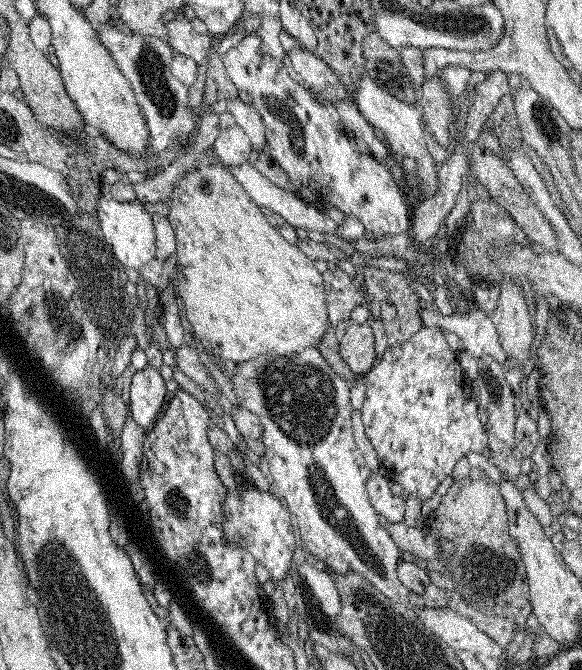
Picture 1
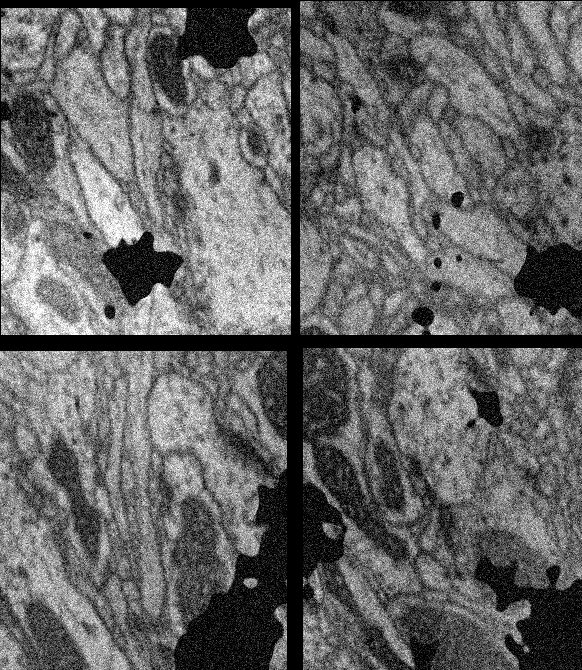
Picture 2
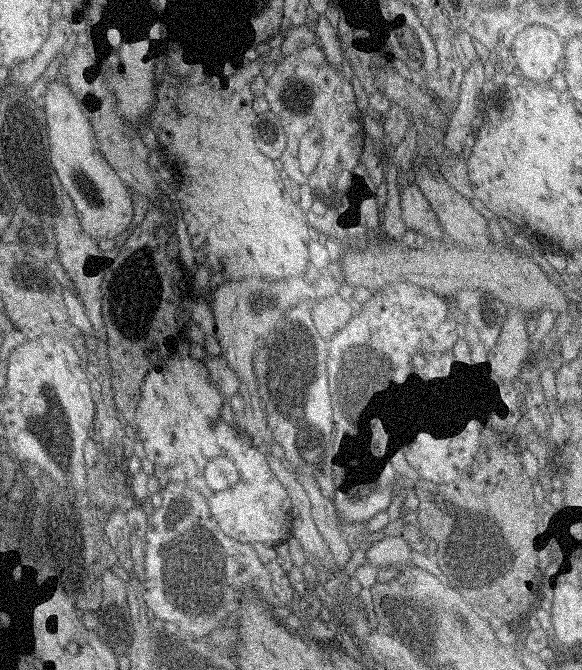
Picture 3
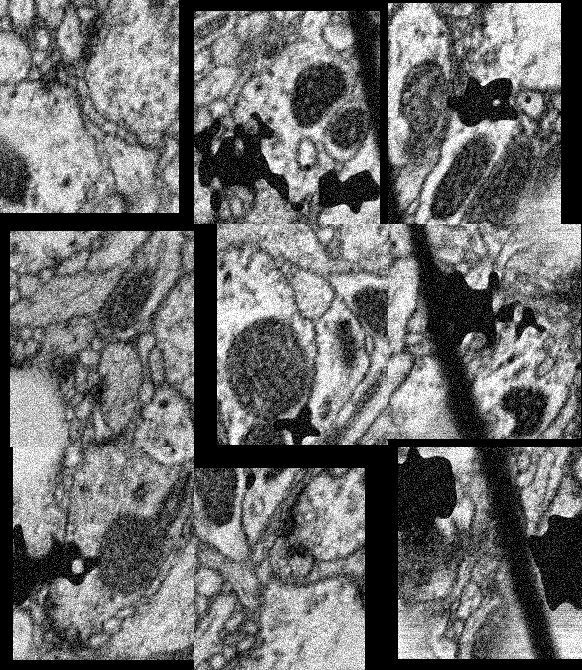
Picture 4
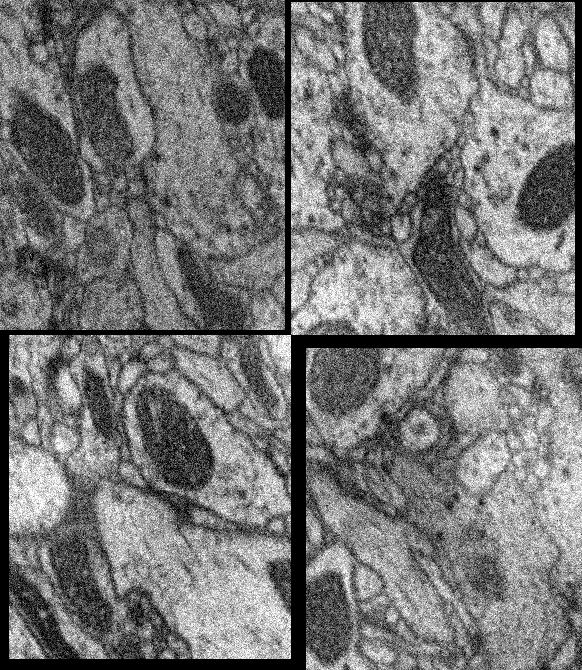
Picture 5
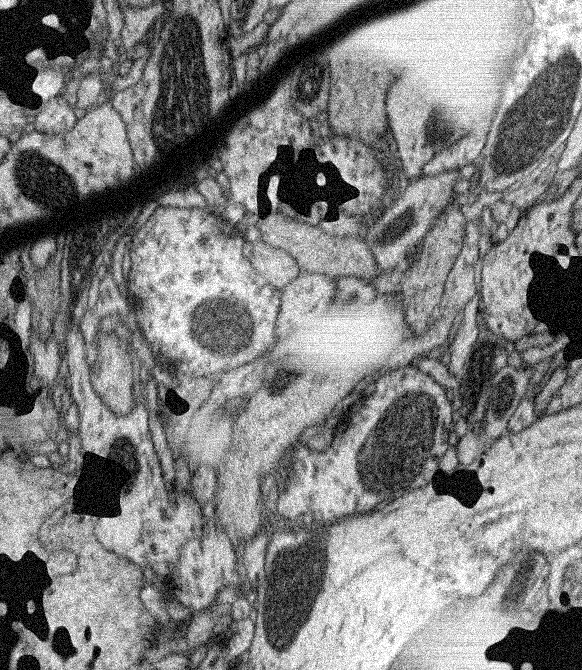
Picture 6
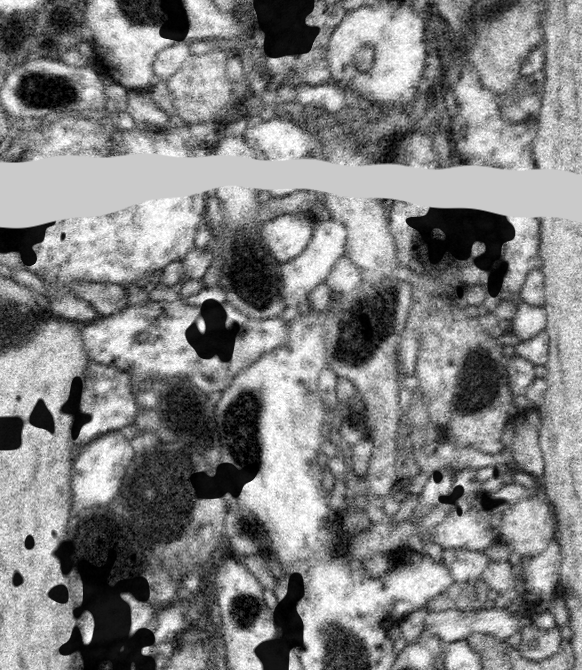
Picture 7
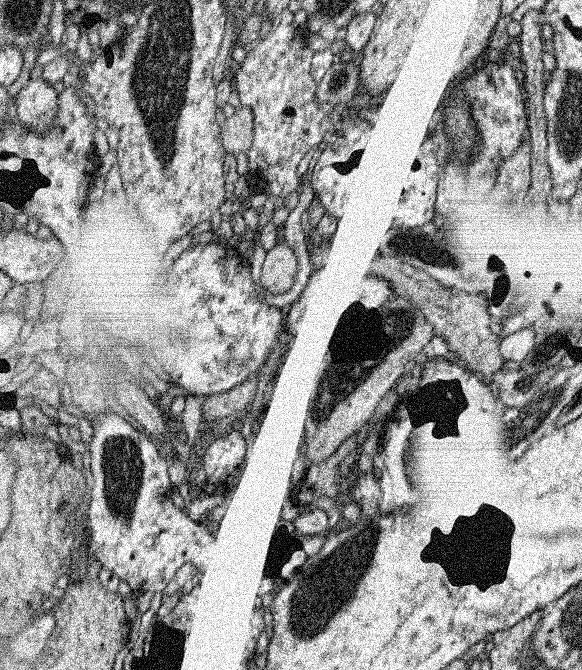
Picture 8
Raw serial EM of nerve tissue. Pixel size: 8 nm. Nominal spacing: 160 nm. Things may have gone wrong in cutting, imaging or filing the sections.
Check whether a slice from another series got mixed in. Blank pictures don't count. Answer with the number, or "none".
7

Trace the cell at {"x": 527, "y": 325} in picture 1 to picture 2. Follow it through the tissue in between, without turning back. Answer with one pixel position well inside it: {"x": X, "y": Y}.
{"x": 523, "y": 327}

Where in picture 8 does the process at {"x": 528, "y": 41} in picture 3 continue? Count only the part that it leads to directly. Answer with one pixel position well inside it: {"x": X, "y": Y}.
{"x": 36, "y": 104}

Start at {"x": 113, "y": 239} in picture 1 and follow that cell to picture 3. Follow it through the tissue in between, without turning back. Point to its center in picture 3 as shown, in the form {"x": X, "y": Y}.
{"x": 106, "y": 210}

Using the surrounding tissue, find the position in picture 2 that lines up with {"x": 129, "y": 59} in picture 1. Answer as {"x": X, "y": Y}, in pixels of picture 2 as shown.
{"x": 153, "y": 53}

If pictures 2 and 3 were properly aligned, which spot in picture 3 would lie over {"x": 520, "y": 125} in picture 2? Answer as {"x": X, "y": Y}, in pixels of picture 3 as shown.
{"x": 489, "y": 114}

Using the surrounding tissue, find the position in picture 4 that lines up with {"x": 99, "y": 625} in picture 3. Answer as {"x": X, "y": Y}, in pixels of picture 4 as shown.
{"x": 504, "y": 615}

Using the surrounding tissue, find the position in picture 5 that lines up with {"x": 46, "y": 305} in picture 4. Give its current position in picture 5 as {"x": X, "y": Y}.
{"x": 536, "y": 309}

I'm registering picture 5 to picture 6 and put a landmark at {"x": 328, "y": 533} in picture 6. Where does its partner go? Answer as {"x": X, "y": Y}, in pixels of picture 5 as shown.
{"x": 244, "y": 524}

